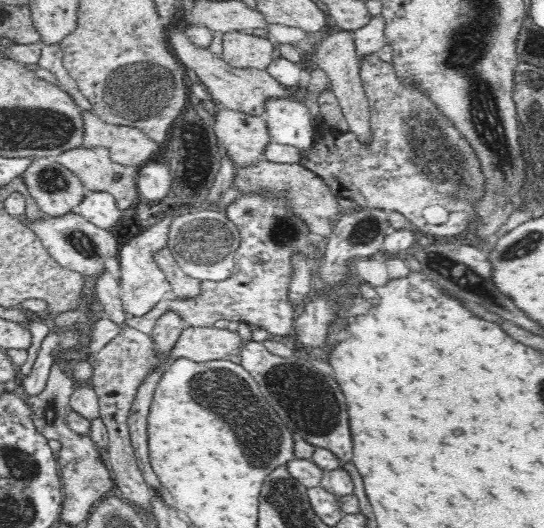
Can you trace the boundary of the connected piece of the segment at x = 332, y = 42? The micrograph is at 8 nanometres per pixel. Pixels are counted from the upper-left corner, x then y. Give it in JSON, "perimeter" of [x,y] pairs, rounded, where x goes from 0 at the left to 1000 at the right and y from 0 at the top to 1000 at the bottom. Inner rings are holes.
{"perimeter":[[[647,57],[603,59],[585,80],[585,85],[572,95],[575,112],[608,153],[610,176],[614,176],[629,203],[636,222],[642,246],[651,250],[665,271],[682,269],[680,250],[680,208],[667,153],[660,142],[662,108],[654,98],[654,85]]]}

